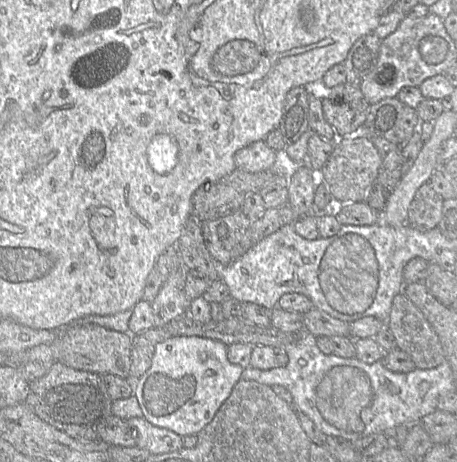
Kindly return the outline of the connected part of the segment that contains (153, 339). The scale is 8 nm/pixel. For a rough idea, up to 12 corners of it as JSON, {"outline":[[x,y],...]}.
{"outline":[[167,326],[132,335],[127,379],[149,369],[156,345],[173,336]]}

